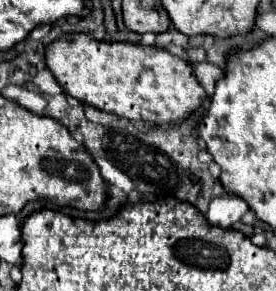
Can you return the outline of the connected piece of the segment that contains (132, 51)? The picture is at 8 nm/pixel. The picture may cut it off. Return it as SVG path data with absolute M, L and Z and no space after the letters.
M67 34L47 48L47 68L69 96L127 120L179 124L207 98L191 64L155 46L97 42L89 34Z

